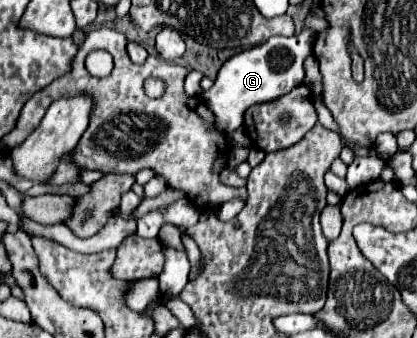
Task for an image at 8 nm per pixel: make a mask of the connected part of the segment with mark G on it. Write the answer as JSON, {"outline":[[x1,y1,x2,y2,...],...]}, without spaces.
{"outline":[[305,26,295,38,273,36,267,42,253,46,249,50,243,50,231,56,227,62,223,62,213,86,201,94,207,108,213,112,213,128,217,132,229,134,243,124,243,114,251,104,271,102,291,92,297,84,301,84,305,78,303,62,307,56,313,54,311,48,313,48,315,34,317,32,313,28]]}

